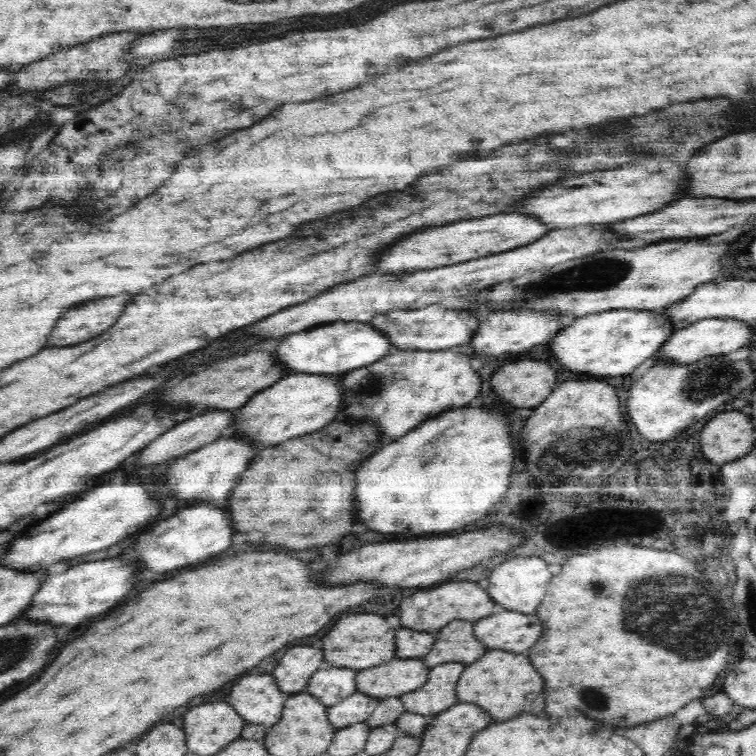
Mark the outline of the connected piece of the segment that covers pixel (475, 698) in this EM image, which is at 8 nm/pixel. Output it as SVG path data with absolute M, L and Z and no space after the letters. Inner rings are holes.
M490 650L480 660L470 664L466 668L466 672L462 674L462 678L458 682L458 700L460 702L476 702L494 720L500 720L500 722L506 722L514 716L524 714L524 712L540 714L544 710L544 696L542 696L544 692L540 690L542 678L540 678L540 682L538 682L538 676L532 678L530 682L526 682L528 678L524 676L524 670L532 670L526 656L508 654L502 650ZM484 670L490 670L490 672L484 672ZM510 670L514 670L514 674L510 674Z

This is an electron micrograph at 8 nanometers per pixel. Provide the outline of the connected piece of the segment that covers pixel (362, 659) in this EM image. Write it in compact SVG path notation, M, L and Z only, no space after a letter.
M352 614L342 620L324 636L324 658L326 662L342 668L364 670L370 666L378 666L390 662L394 658L396 640L394 628L378 614Z

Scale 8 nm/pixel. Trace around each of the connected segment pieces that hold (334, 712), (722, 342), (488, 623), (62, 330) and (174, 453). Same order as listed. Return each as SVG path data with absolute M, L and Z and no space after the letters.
M361 692L344 698L340 704L327 707L328 720L337 729L365 722L378 706L379 699Z
M707 318L698 322L676 328L672 336L666 340L666 344L660 348L660 352L652 358L657 360L674 361L680 364L690 364L699 358L710 355L728 354L738 348L744 348L752 338L752 328L747 322L740 319L727 318Z
M500 612L478 620L474 634L488 648L502 648L510 652L524 652L536 644L542 634L542 624L536 614Z
M130 294L94 300L62 315L46 346L70 346L104 334L122 314Z
M214 409L202 414L196 414L190 419L176 424L172 430L164 432L162 436L158 436L156 440L144 446L142 452L138 452L138 464L163 464L170 462L178 457L186 455L188 452L198 450L204 445L210 444L230 433L232 424L234 424L234 416L237 410Z

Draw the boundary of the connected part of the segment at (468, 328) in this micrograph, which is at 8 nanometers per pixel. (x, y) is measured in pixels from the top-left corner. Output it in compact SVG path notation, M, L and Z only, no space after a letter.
M430 304L424 308L414 310L390 310L384 314L378 314L370 320L370 325L382 331L388 342L394 349L418 349L418 350L448 350L452 346L468 344L472 340L472 334L478 330L478 318L472 311L456 311L444 309L436 304Z

